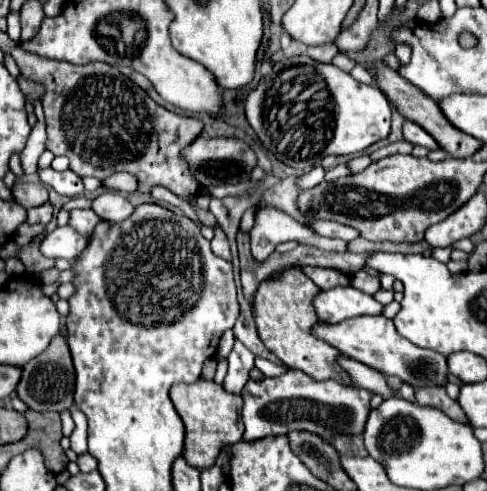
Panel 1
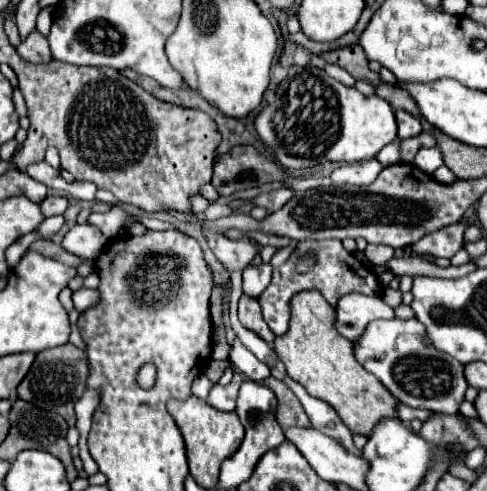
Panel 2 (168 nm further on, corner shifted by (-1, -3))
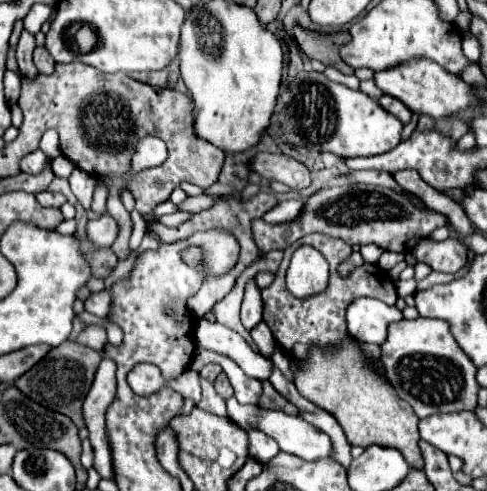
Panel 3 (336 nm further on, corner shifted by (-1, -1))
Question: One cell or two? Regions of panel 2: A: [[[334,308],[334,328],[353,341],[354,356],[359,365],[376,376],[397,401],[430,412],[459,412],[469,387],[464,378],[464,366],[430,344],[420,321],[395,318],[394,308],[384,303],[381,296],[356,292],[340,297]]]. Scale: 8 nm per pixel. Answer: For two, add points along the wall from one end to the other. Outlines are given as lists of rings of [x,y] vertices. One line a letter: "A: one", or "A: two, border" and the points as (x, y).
A: two, border (394, 318), (374, 319), (353, 341)

